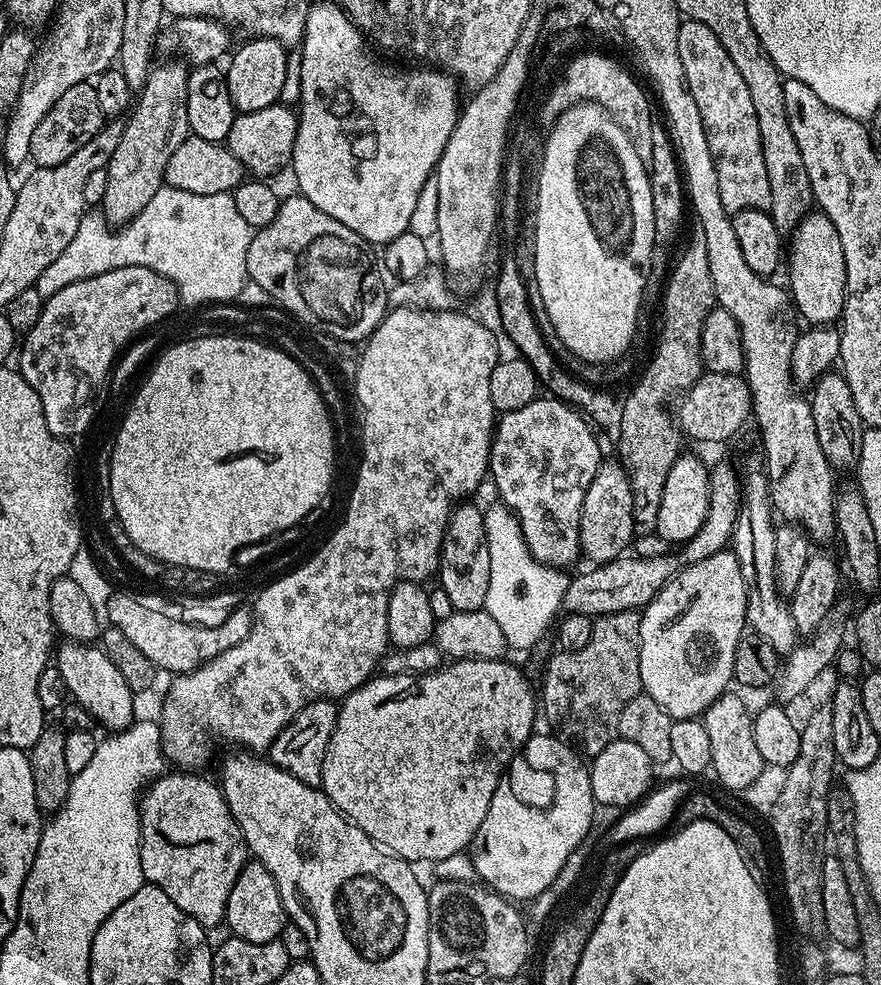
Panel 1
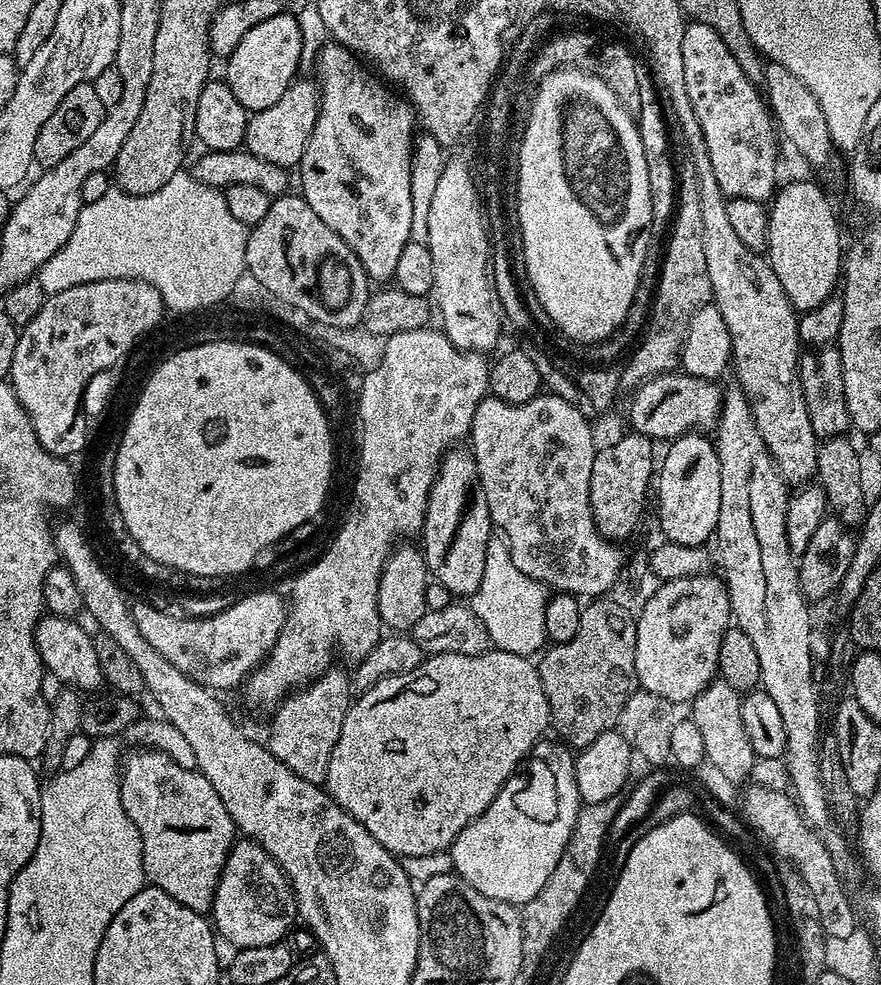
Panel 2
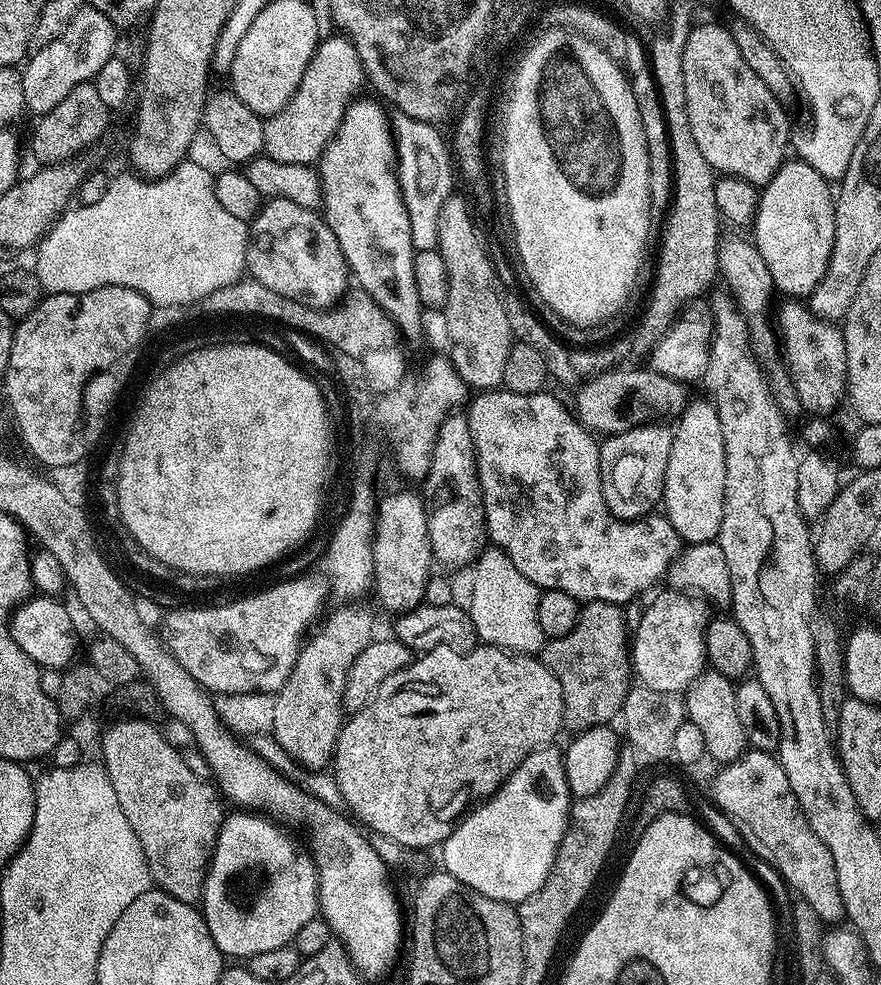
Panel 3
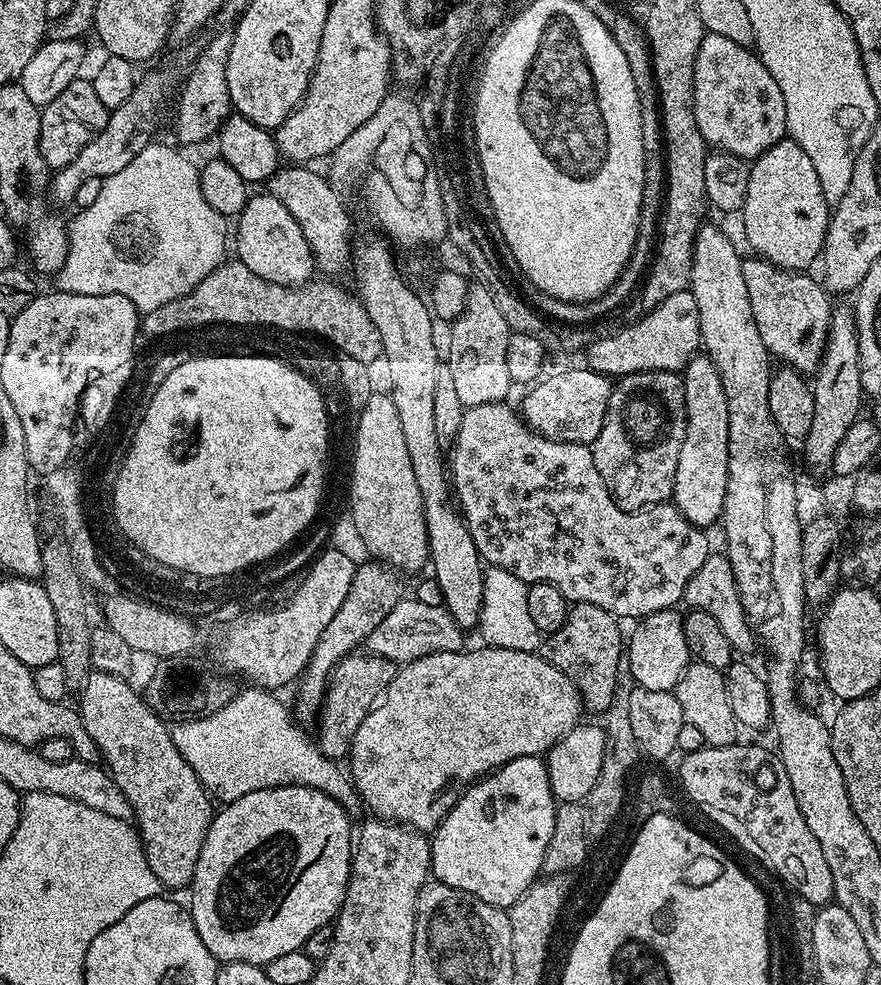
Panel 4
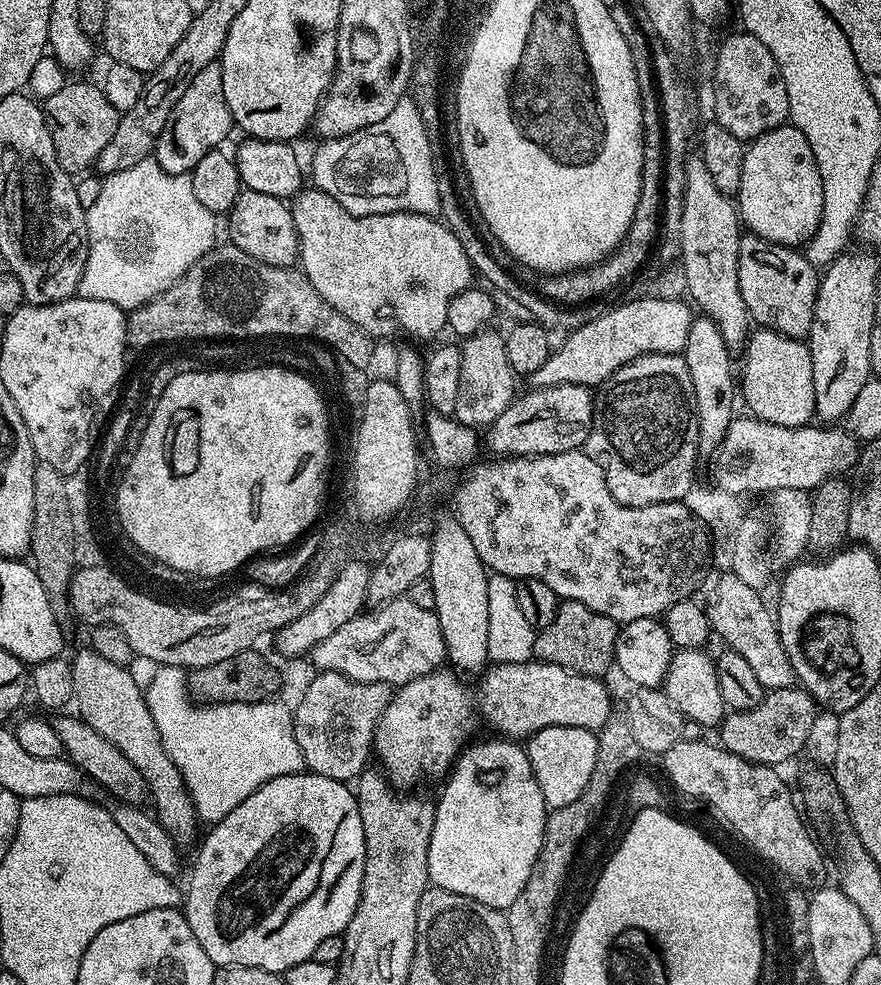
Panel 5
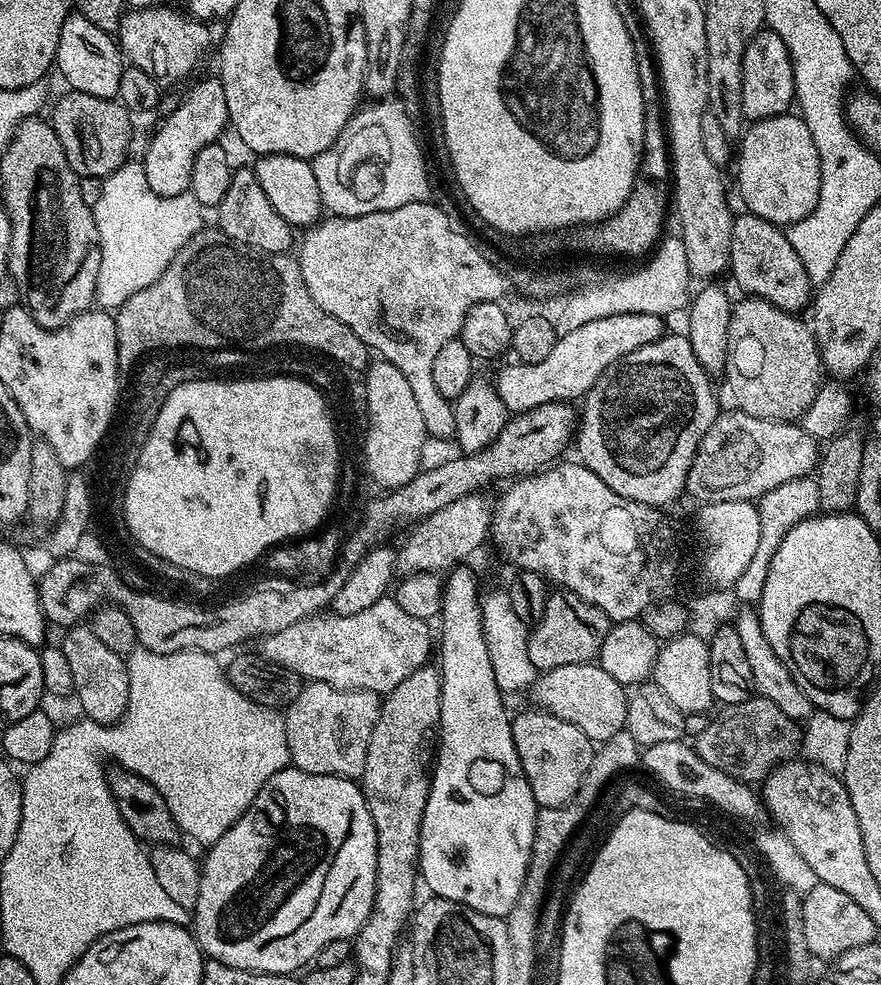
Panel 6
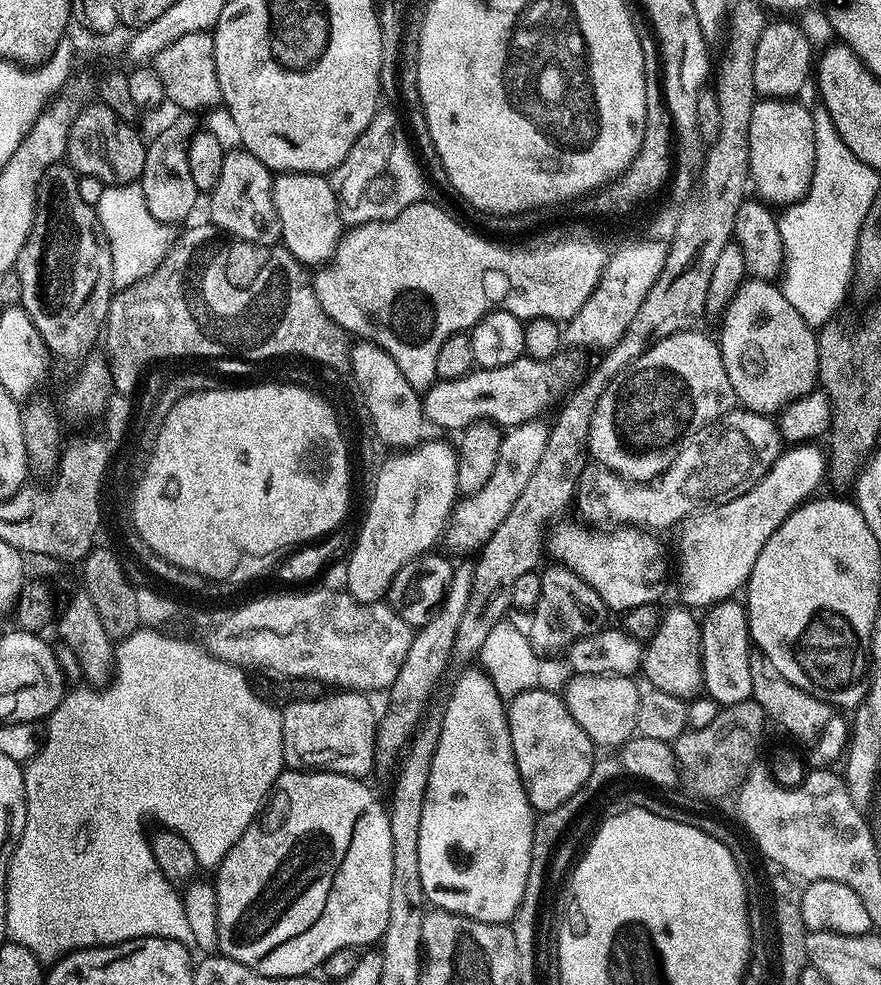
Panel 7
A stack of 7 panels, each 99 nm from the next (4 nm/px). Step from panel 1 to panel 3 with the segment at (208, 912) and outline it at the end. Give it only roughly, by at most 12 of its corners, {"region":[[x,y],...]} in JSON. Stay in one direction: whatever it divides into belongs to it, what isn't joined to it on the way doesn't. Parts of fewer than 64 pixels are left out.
{"region":[[157,725],[100,752],[153,885],[195,905],[226,809]]}

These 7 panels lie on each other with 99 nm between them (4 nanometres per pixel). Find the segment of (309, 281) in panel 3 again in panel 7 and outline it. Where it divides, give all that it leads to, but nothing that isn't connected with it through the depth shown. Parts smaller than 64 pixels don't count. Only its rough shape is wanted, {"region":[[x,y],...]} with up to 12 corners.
{"region":[[225,151],[211,223],[251,244],[280,240],[273,173]]}

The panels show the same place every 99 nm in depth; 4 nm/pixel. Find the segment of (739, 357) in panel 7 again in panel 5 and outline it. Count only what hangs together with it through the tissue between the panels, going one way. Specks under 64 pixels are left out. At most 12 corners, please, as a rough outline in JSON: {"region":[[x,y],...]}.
{"region":[[760,326],[738,368],[755,419],[803,428],[816,416],[803,339]]}

